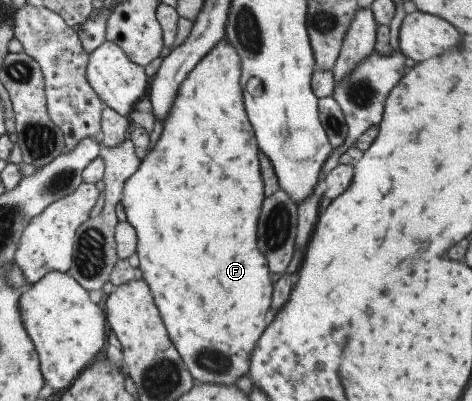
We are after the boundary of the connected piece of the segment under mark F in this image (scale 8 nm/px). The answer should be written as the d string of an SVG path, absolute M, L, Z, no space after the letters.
M222 39L215 47L212 47L208 56L204 56L204 59L200 60L200 63L180 84L174 106L164 120L164 128L162 128L158 142L142 159L138 171L126 180L120 200L126 211L127 222L134 228L138 238L139 275L152 292L154 304L160 310L160 317L166 326L172 345L180 354L192 378L202 384L234 385L240 376L249 374L251 356L256 342L259 341L264 328L266 328L266 314L268 314L270 302L272 302L272 280L270 280L270 272L266 266L266 258L258 250L258 236L256 236L258 214L260 214L260 206L264 200L264 182L262 182L260 164L258 164L258 144L256 144L252 126L248 122L248 116L244 112L242 88L240 88L240 70L242 70L240 66L239 54L226 39Z

